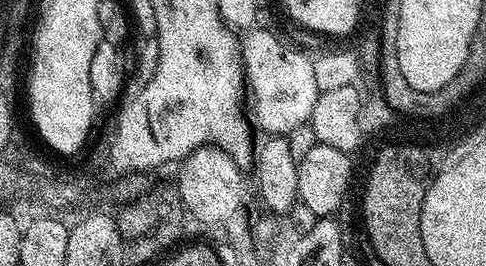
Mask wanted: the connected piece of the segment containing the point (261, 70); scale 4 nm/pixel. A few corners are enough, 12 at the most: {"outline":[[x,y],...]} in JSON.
{"outline":[[252,29],[241,42],[249,114],[264,135],[311,121],[312,55]]}

